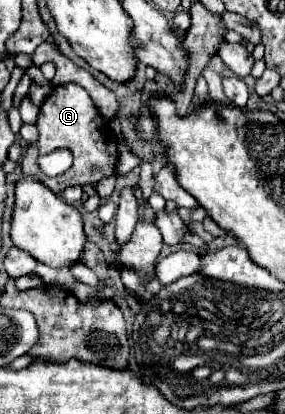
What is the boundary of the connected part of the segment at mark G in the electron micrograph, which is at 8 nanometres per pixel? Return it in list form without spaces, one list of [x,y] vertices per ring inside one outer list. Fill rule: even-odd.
[[[66,83],[66,85],[54,87],[50,91],[50,95],[44,99],[44,103],[40,105],[36,127],[38,127],[38,139],[34,143],[26,145],[24,155],[22,155],[22,171],[26,175],[34,175],[36,179],[40,179],[54,193],[60,193],[62,189],[72,187],[72,185],[94,185],[102,177],[114,175],[116,157],[118,157],[116,155],[116,137],[110,133],[106,119],[100,115],[100,111],[92,103],[92,99],[84,87],[80,87],[76,83]],[[60,147],[66,147],[72,151],[74,163],[66,173],[62,173],[58,177],[48,177],[38,167],[38,157],[44,153],[50,153],[54,149],[60,149]]]

